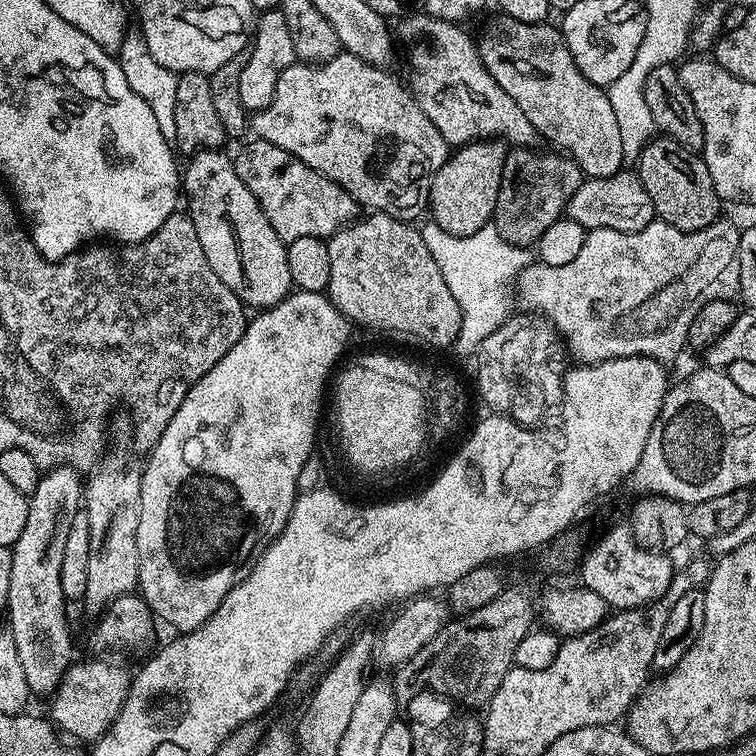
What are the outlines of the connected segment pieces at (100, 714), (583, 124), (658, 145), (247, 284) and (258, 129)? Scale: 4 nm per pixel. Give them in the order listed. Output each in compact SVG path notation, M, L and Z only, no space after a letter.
M96 659L100 660L88 660L85 664L73 663L64 673L63 679L51 697L51 700L53 699L51 723L65 737L73 736L68 737L73 741L95 742L105 736L118 718L131 690L134 677L131 671L128 673L120 664L107 664L104 661L107 659Z
M503 14L496 17L484 28L484 33L478 36L480 57L490 70L490 78L518 102L522 114L530 118L530 126L534 126L537 137L549 140L553 149L569 156L588 178L610 178L618 174L626 163L622 150L622 134L618 131L618 121L614 119L614 106L610 106L607 91L599 84L591 84L578 70L574 56L570 54L570 46L566 46L563 31L556 28L552 22L531 24L518 22L518 18L510 18Z
M665 136L655 137L636 158L636 175L655 208L656 216L684 233L705 229L721 215L722 201L701 155Z
M206 148L203 152L191 153L189 160L192 161L189 162L188 169L185 167L182 172L182 196L185 201L188 199L186 214L194 222L194 231L198 233L198 242L202 242L202 254L206 254L206 262L210 262L210 270L214 270L214 274L218 274L218 278L222 278L224 285L249 309L263 310L274 307L275 304L287 298L288 293L293 291L294 288L290 278L290 265L286 262L287 243L282 238L278 238L278 234L274 234L274 226L270 226L262 206L258 206L258 198L254 198L254 194L250 194L250 190L246 190L246 182L242 182L242 178L238 178L231 155L227 156L224 150Z
M343 50L325 64L303 62L292 64L286 70L282 70L282 78L278 78L278 86L274 89L274 98L270 102L270 106L266 106L260 112L251 113L250 132L253 132L251 135L257 140L265 140L294 154L294 158L306 162L306 166L310 166L318 174L330 178L338 186L342 186L342 190L346 190L346 194L353 196L356 203L365 209L372 212L385 212L387 216L393 216L399 220L415 221L415 216L420 216L423 212L425 215L428 208L428 185L431 184L434 173L448 161L450 145L444 141L442 134L438 134L438 126L434 126L434 122L430 122L430 118L426 118L426 114L422 114L411 91L401 81L400 85L390 73L388 68L375 68L372 64L362 62L362 58Z

